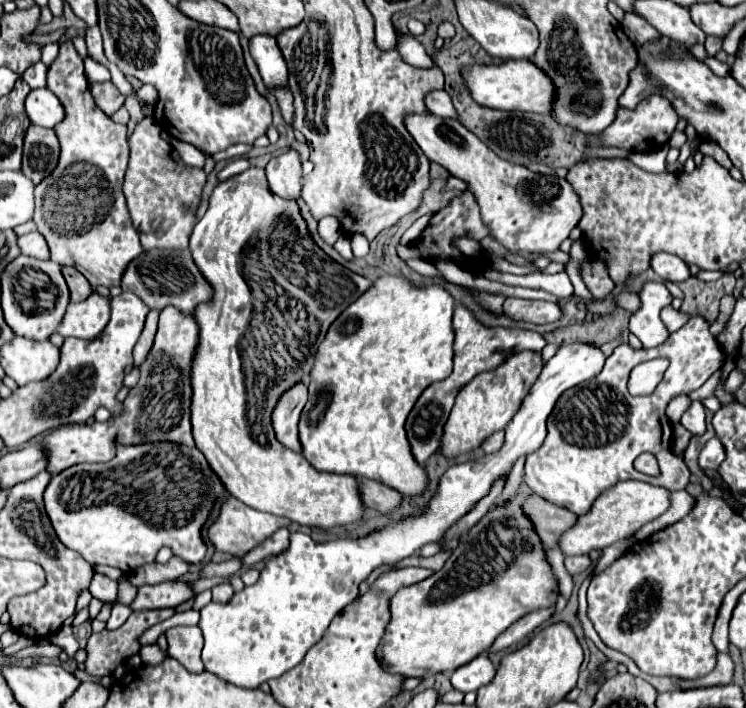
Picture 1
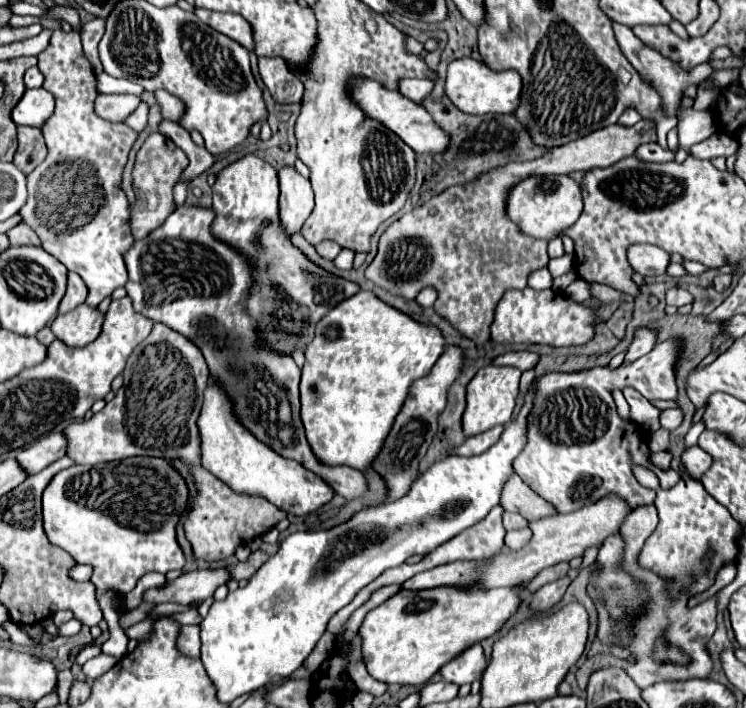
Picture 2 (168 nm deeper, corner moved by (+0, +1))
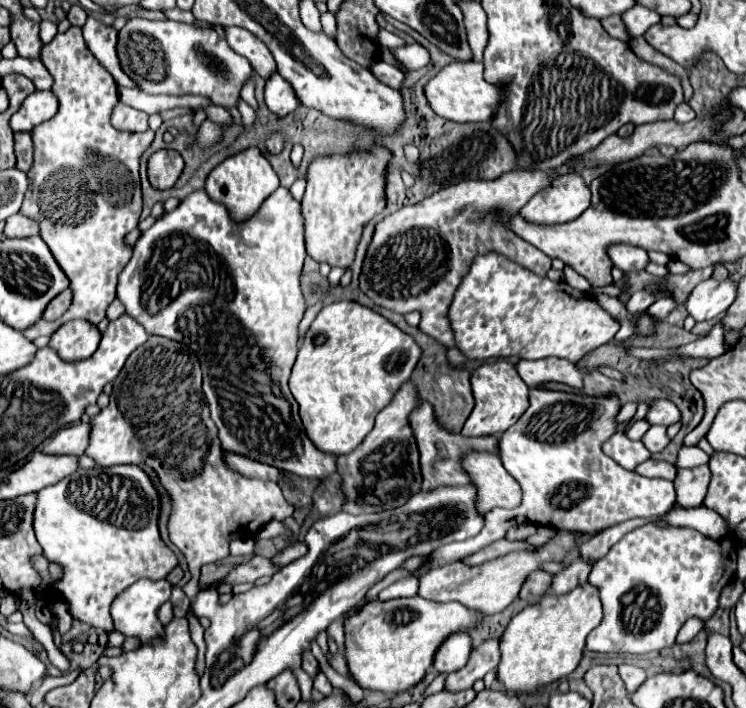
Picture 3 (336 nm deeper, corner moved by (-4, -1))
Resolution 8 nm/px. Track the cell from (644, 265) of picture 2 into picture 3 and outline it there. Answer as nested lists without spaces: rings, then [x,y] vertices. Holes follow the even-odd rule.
[[[620,243],[614,247],[608,247],[608,257],[622,271],[642,271],[650,261],[644,249],[632,247],[632,245],[620,245]]]

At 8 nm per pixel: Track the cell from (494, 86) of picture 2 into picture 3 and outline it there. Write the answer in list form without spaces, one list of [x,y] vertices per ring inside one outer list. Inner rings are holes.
[[[454,61],[446,67],[442,67],[426,85],[424,95],[432,107],[432,111],[448,121],[456,123],[470,123],[470,121],[490,121],[494,109],[498,107],[498,101],[502,97],[502,91],[496,85],[490,85],[482,77],[482,63],[468,61],[460,63]]]

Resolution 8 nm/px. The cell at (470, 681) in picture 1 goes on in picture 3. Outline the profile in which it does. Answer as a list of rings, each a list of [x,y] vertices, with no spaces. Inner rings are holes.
[[[458,631],[456,635],[450,635],[448,639],[444,639],[444,643],[440,645],[440,651],[436,651],[436,659],[434,659],[432,667],[438,673],[458,671],[460,667],[466,665],[470,651],[472,651],[472,641],[470,641],[468,633]]]

